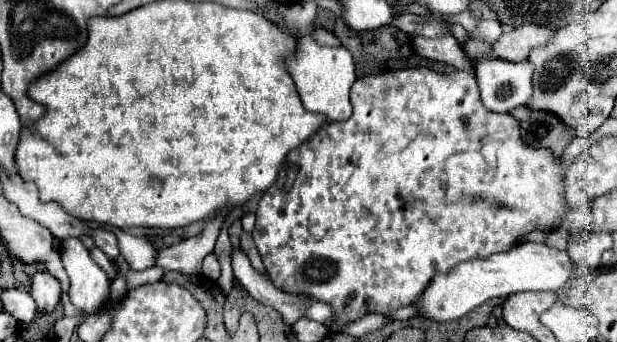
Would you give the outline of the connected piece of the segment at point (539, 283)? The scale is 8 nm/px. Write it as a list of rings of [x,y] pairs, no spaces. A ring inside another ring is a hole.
[[[524,242],[508,252],[492,254],[490,258],[484,258],[484,260],[480,258],[468,260],[452,268],[448,274],[438,274],[416,306],[430,320],[448,322],[472,312],[476,306],[484,304],[490,298],[526,292],[526,290],[532,290],[532,292],[558,290],[574,276],[574,270],[576,266],[568,256],[568,252],[562,252],[538,242]]]

